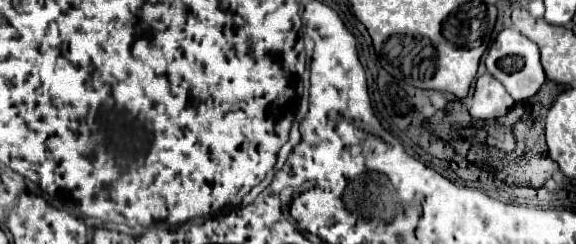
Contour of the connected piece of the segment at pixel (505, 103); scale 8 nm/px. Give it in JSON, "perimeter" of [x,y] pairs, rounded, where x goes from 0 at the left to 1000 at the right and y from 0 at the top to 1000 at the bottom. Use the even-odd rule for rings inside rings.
{"perimeter":[[[842,299],[828,324],[814,463],[825,488],[866,488],[891,439],[891,422],[894,414],[880,365],[859,316]]]}

